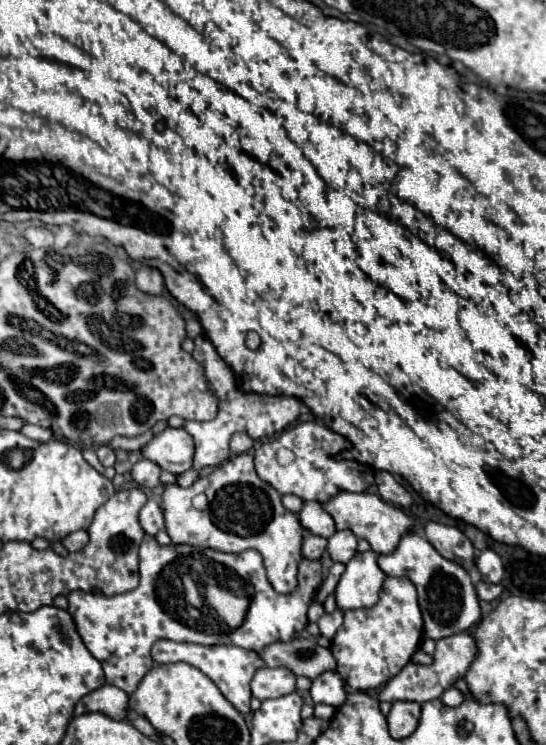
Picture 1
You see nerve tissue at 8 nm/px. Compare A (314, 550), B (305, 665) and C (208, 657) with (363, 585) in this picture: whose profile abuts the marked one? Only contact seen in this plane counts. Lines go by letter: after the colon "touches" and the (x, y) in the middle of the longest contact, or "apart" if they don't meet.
A: apart
B: apart
C: apart

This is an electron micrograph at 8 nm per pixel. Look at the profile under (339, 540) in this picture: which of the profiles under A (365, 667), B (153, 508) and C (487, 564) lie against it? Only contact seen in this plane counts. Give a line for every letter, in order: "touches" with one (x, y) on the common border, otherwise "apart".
A: apart
B: apart
C: apart

